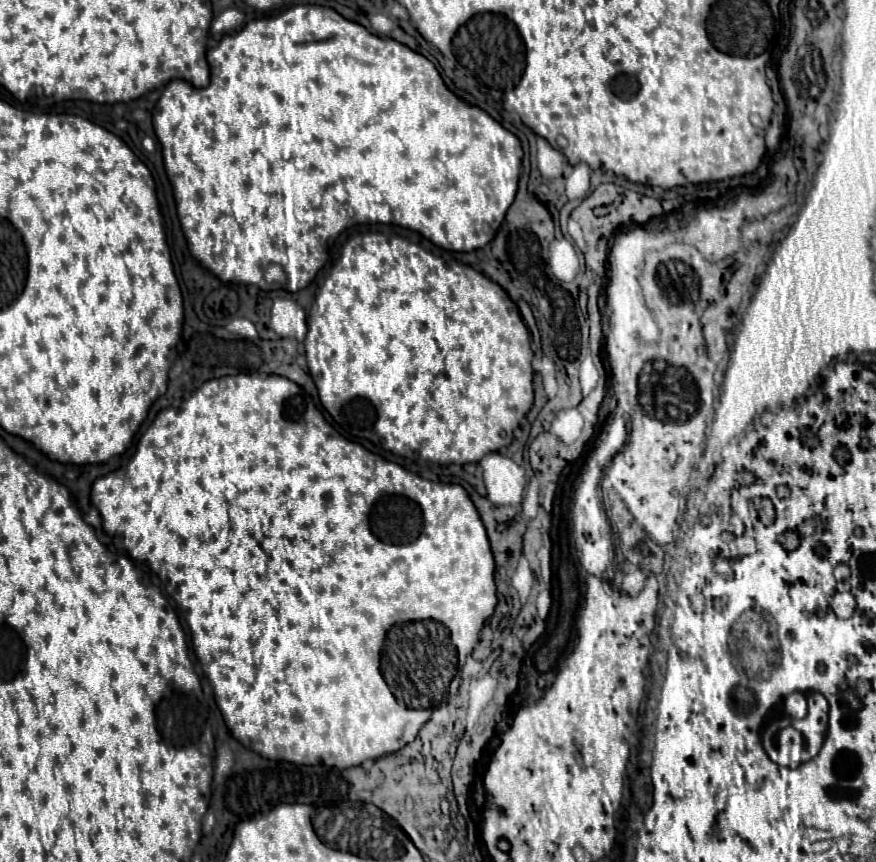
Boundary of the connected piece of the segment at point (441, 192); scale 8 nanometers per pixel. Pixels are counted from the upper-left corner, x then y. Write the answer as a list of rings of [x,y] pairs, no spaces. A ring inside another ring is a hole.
[[[296,5],[286,9],[278,17],[254,19],[244,29],[226,35],[218,47],[208,51],[212,81],[204,89],[196,89],[182,79],[174,79],[166,85],[156,109],[154,131],[162,143],[162,155],[168,179],[174,187],[176,207],[182,231],[188,239],[190,253],[208,267],[222,281],[254,283],[264,291],[284,287],[290,293],[304,289],[320,267],[328,259],[328,249],[334,239],[352,225],[364,223],[394,223],[422,233],[432,243],[450,251],[474,251],[492,241],[500,229],[508,207],[514,203],[522,165],[520,139],[504,129],[496,119],[476,105],[468,105],[462,97],[454,95],[442,81],[434,63],[410,47],[372,35],[366,27],[344,19],[330,7],[320,5]],[[268,265],[280,265],[288,275],[286,283],[268,283],[264,271]]]

